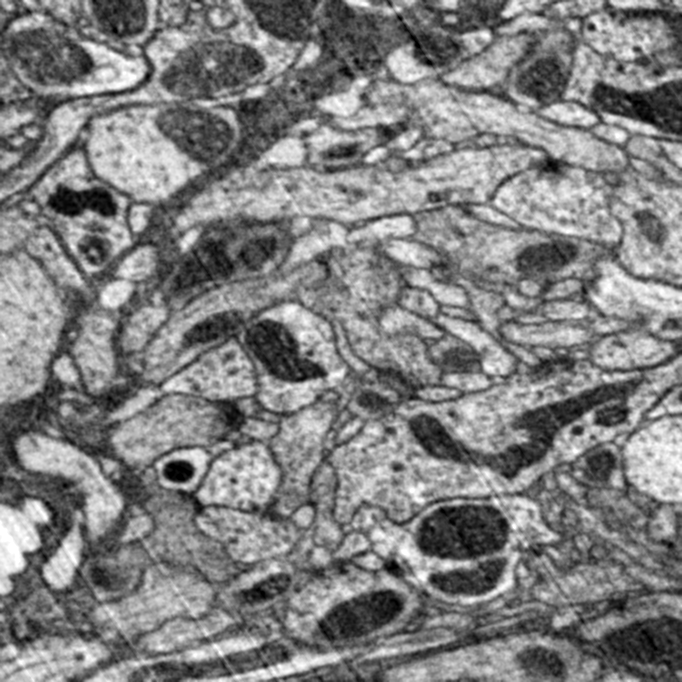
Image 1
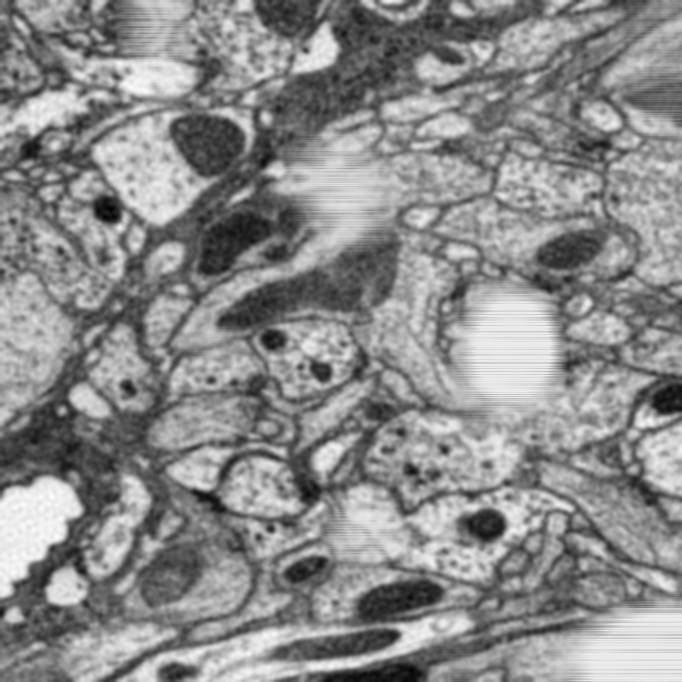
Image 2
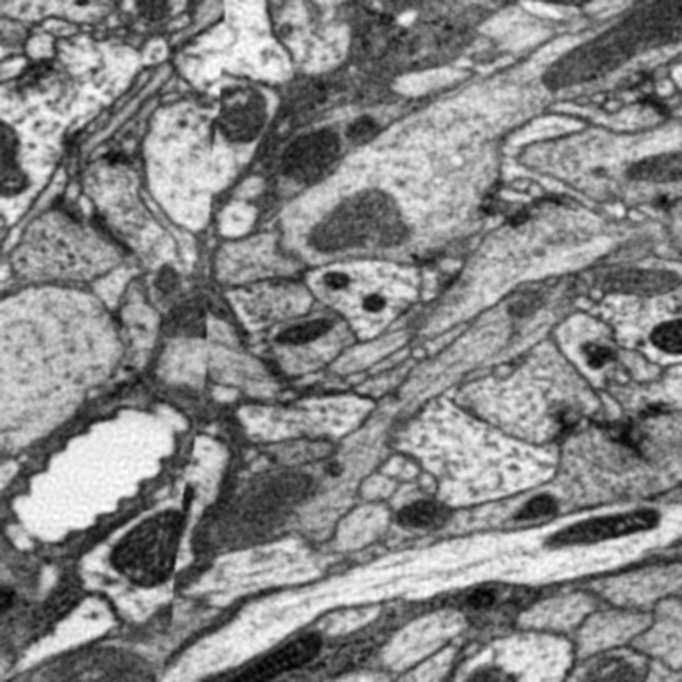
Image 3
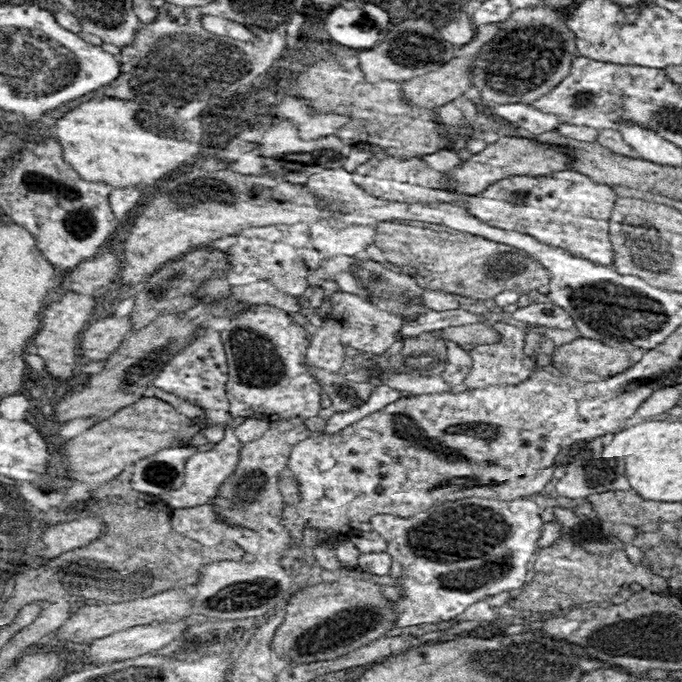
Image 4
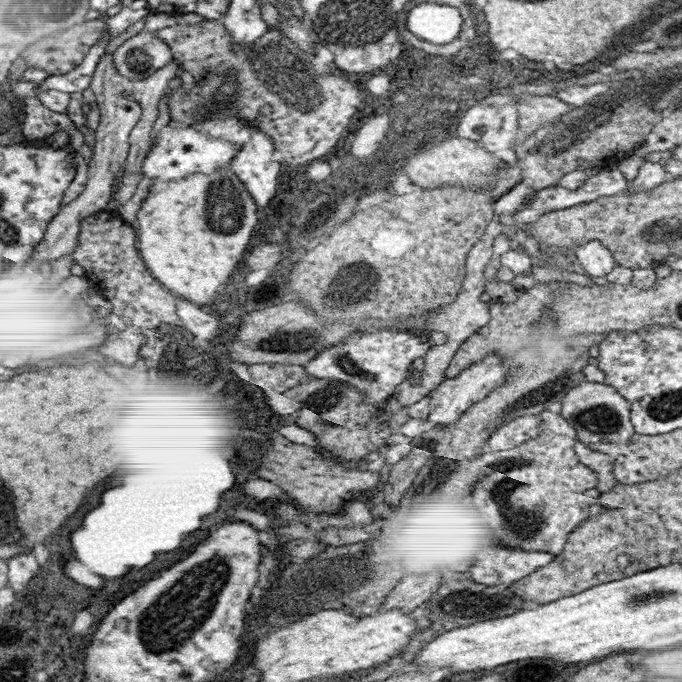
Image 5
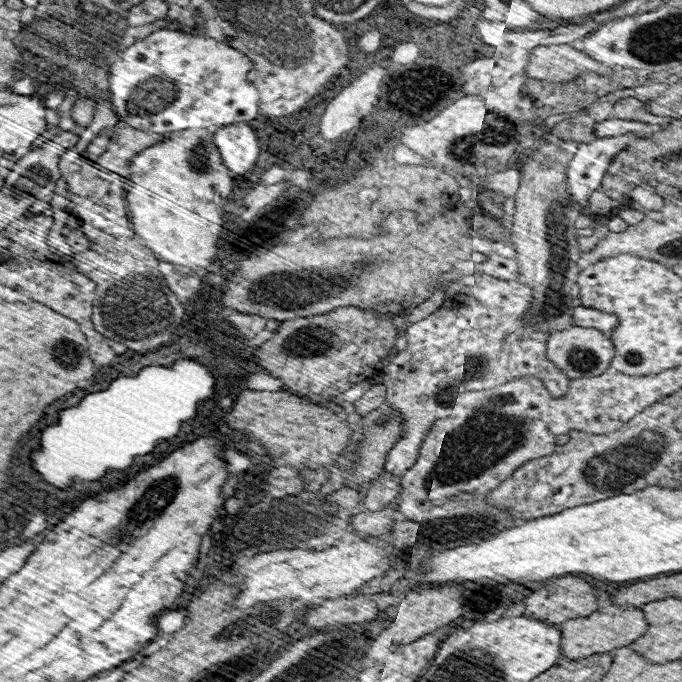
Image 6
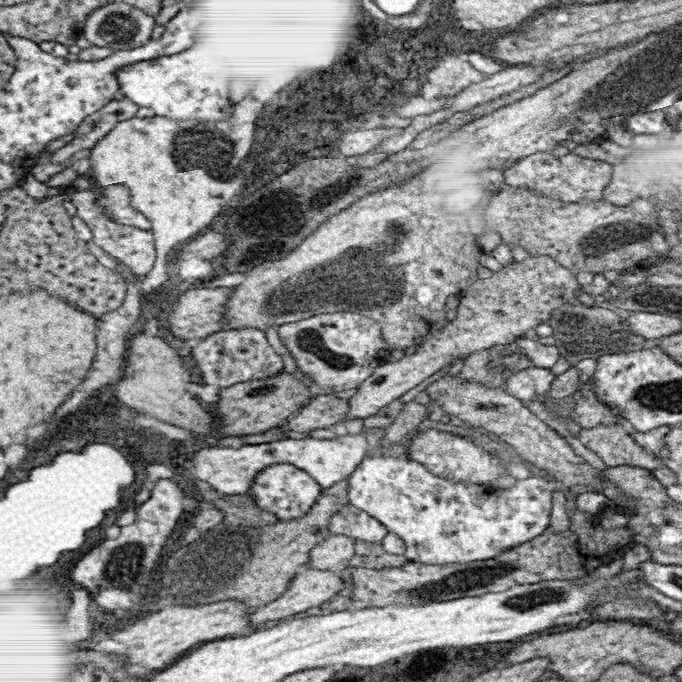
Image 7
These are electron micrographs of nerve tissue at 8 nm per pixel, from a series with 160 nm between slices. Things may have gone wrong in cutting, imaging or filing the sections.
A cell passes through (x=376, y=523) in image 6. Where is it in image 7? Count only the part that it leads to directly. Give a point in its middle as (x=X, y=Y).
(x=310, y=588)

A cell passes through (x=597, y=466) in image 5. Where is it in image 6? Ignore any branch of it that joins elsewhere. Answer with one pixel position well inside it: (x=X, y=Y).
(x=474, y=335)

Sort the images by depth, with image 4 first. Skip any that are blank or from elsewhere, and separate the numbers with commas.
4, 1, 2, 7, 3, 5, 6

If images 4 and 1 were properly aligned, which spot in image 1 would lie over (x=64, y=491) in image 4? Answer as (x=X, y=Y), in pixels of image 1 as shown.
(x=77, y=487)

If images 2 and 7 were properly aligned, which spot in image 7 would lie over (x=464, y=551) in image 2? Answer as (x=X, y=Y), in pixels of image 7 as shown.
(x=475, y=549)

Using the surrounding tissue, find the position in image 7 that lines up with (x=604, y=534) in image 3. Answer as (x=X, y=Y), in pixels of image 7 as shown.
(x=580, y=592)

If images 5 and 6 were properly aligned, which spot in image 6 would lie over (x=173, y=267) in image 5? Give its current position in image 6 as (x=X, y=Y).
(x=145, y=211)

